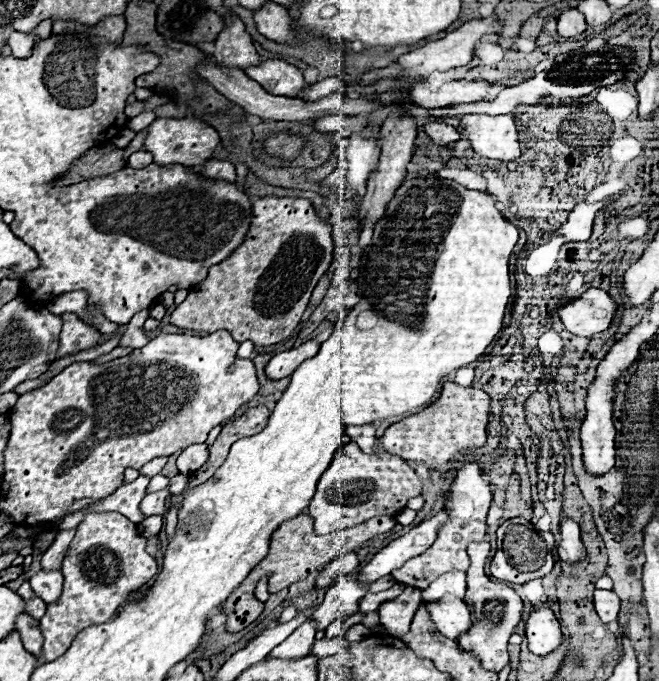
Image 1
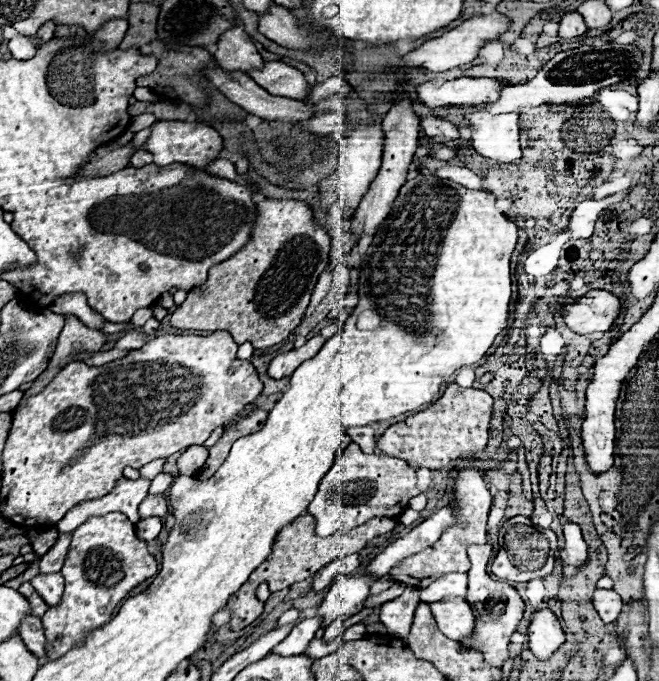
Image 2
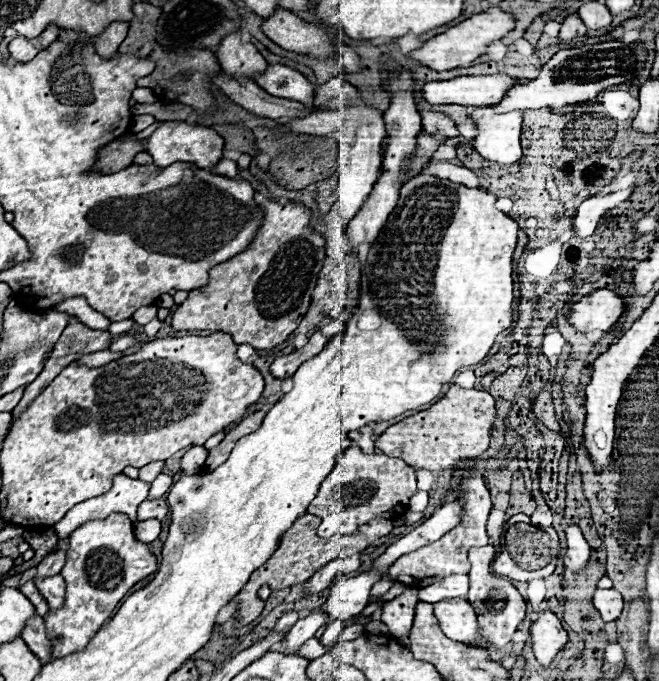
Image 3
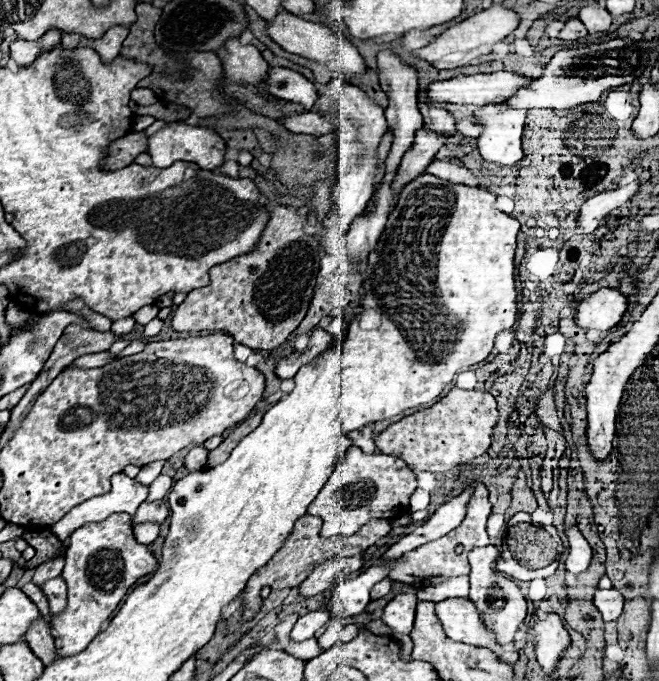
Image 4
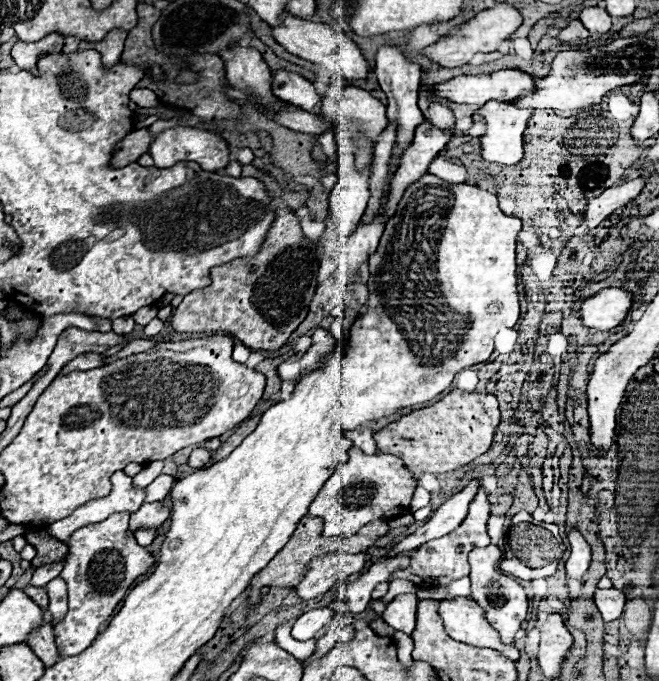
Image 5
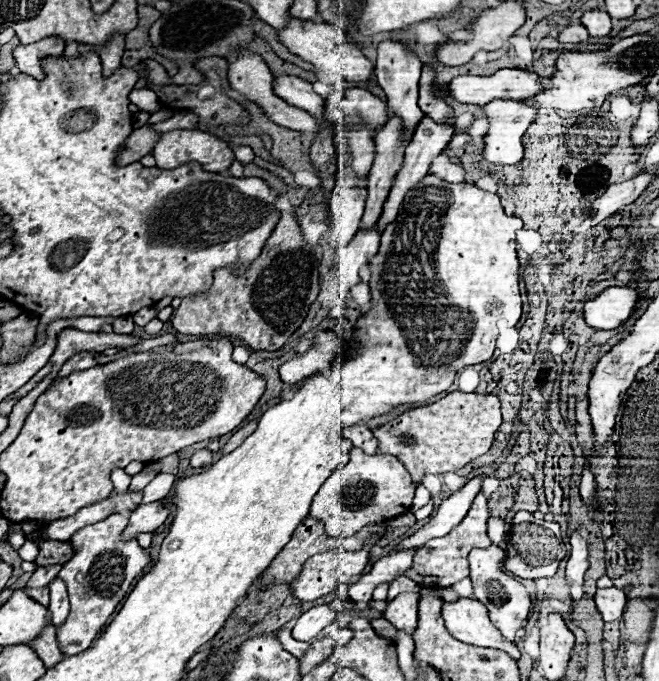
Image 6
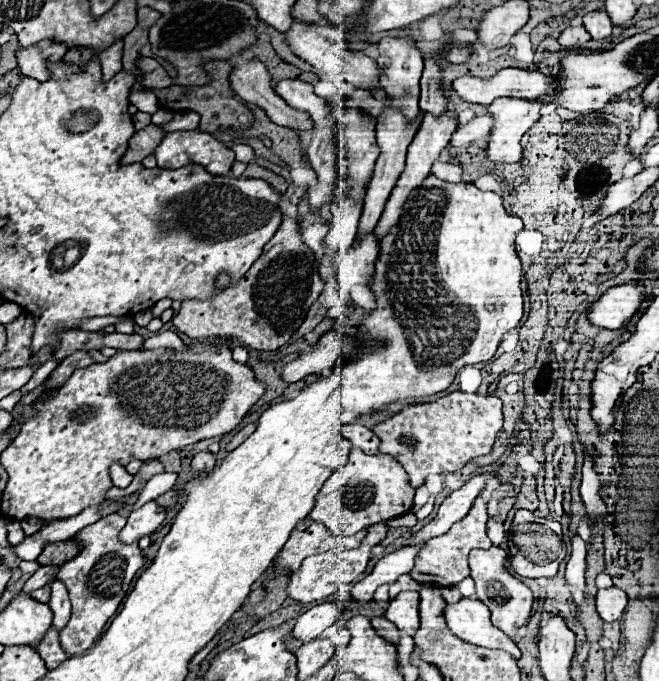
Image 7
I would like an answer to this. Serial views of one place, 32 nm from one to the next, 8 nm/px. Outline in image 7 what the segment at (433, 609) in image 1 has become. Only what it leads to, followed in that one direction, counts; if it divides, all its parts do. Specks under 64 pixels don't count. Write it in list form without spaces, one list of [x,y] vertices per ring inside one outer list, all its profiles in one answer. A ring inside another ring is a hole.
[[[462,598],[458,604],[448,604],[444,612],[448,628],[464,642],[490,650],[504,650],[520,658],[520,650],[512,638],[490,624],[490,610],[484,602]]]

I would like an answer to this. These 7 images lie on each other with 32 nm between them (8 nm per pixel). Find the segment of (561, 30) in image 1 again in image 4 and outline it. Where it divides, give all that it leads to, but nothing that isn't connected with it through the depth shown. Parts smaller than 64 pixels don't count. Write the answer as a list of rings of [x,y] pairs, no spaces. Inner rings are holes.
[[[570,18],[566,22],[566,26],[562,28],[562,32],[558,34],[560,40],[566,40],[566,42],[578,42],[580,38],[586,38],[588,36],[588,30],[582,26],[582,22],[578,18]]]

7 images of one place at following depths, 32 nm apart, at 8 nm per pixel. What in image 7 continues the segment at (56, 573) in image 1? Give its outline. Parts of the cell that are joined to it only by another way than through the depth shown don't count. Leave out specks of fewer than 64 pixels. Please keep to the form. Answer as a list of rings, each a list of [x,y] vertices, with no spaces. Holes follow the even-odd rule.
[[[60,580],[52,582],[52,594],[50,594],[48,604],[50,604],[52,612],[54,612],[54,628],[62,630],[70,620],[70,600],[68,600],[66,586]]]

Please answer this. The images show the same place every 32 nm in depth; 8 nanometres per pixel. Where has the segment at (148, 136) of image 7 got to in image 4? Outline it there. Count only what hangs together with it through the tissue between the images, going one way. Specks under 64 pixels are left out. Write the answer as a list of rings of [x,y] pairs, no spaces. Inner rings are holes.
[[[130,132],[118,142],[110,144],[108,158],[104,162],[106,170],[120,170],[134,162],[134,158],[148,150],[148,136],[144,132]]]

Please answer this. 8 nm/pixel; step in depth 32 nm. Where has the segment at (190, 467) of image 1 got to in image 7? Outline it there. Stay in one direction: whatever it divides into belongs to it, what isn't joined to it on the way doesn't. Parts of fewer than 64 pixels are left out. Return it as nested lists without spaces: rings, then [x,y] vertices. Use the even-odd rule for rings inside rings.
[[[198,452],[192,458],[192,470],[198,474],[206,474],[208,470],[214,470],[214,466],[216,466],[216,458],[212,452]]]

